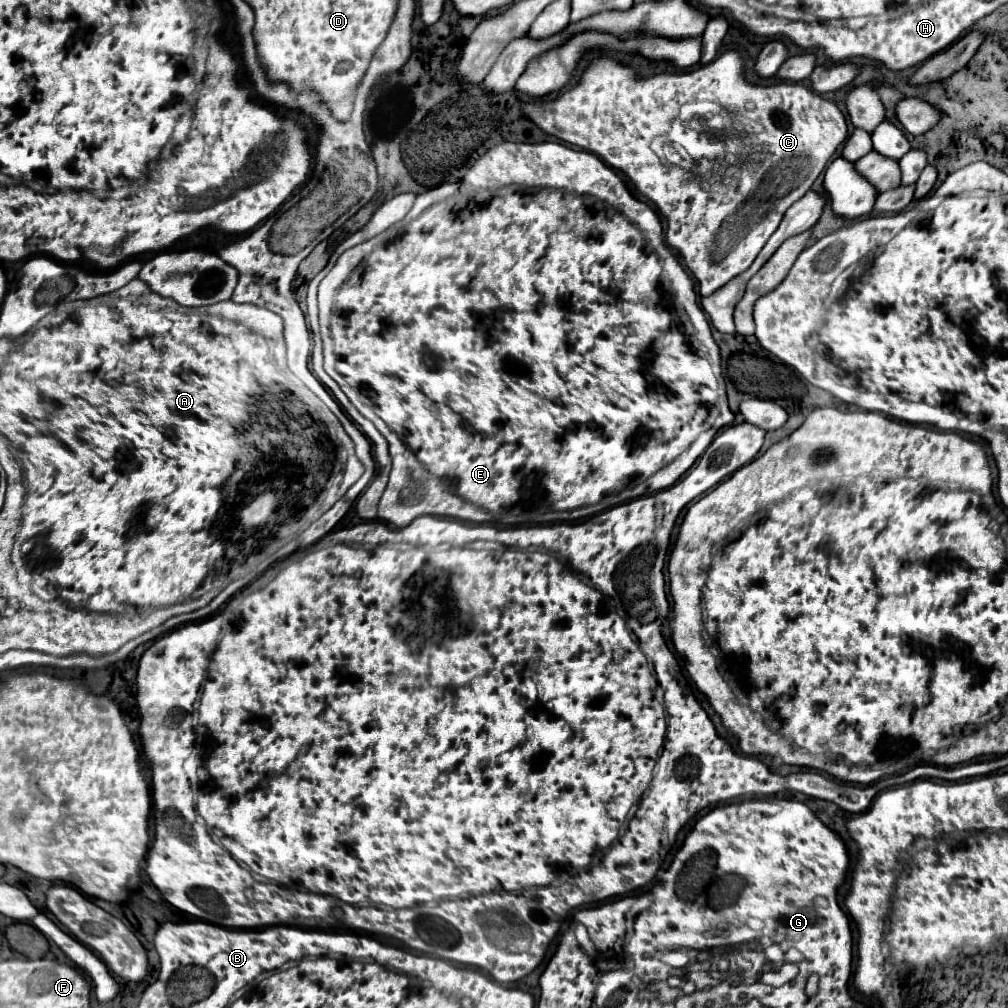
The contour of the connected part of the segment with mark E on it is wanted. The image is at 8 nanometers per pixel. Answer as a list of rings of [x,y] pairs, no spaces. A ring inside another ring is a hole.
[[[503,141],[491,147],[485,155],[481,155],[469,167],[464,179],[442,183],[417,195],[414,206],[405,215],[403,225],[399,224],[396,229],[392,228],[376,235],[373,239],[345,251],[337,259],[333,271],[319,285],[318,308],[324,370],[331,371],[331,363],[337,363],[337,371],[349,383],[349,385],[339,385],[341,390],[351,399],[355,407],[359,407],[359,411],[367,419],[375,423],[381,435],[389,441],[393,469],[391,469],[389,485],[379,503],[379,519],[393,523],[395,527],[407,527],[415,517],[421,517],[421,515],[437,515],[437,517],[453,517],[461,521],[471,521],[471,523],[487,523],[487,519],[491,519],[491,513],[501,515],[505,511],[507,511],[507,525],[572,522],[586,519],[585,517],[592,517],[595,513],[601,513],[614,505],[663,491],[671,487],[673,483],[677,483],[679,477],[709,447],[715,433],[721,427],[731,425],[735,419],[735,415],[727,407],[725,380],[721,377],[719,347],[711,337],[711,327],[707,323],[705,313],[697,305],[692,277],[680,263],[676,252],[669,249],[663,239],[663,227],[659,217],[647,203],[635,199],[625,187],[625,181],[597,155],[589,151],[575,151],[561,143],[529,145],[529,143]],[[357,393],[361,393],[365,401],[373,405],[373,409],[367,407]]]

